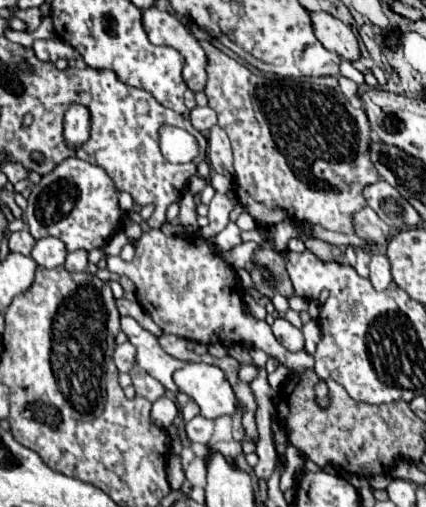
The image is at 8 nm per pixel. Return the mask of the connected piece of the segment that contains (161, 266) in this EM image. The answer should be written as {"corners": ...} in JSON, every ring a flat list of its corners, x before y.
{"corners":[[149,229,135,241,135,259,131,263,125,263,121,257,115,257,115,255,105,255,105,261,107,261,109,271,117,275,125,275,135,283,139,305,151,315,151,319,163,329,163,333,171,333,171,335,177,335,189,341,197,341,197,343,205,343,205,345,209,345,215,337,215,343,223,343,223,345,241,343,245,347,259,347,269,357,279,359,285,367,289,367,295,373,313,369,313,357,307,351,297,351,297,353,287,351,273,337,271,327,265,321,259,321,245,311,243,297,237,291,237,275,233,267,225,263,225,259,219,255,219,251,209,241,201,237,181,237,181,235,167,237,161,229]]}

